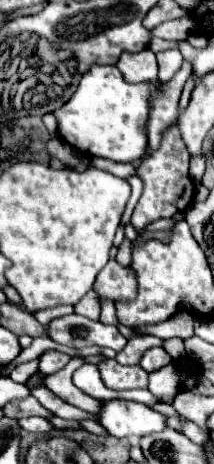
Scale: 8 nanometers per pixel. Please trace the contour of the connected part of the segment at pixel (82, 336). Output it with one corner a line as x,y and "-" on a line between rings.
68,314
64,318
56,318
50,322
50,338
58,344
66,344
72,348
84,346
106,346
114,352
120,352
126,346
126,338
118,332
116,326
106,326
102,322
94,322
86,316

